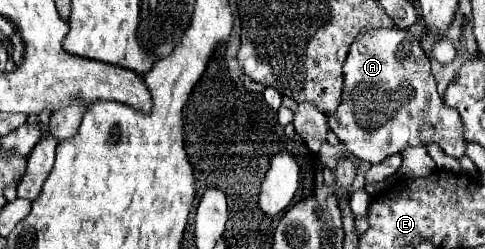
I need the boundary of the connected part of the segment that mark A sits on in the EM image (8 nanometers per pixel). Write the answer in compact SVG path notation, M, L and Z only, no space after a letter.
M370 29L360 33L350 47L348 59L344 63L344 93L342 105L328 117L330 131L348 147L352 155L368 163L380 163L386 157L400 153L408 145L424 145L424 143L438 143L442 151L450 157L462 157L466 151L466 141L462 135L460 115L444 105L436 91L436 81L430 71L430 59L422 51L420 43L414 39L412 33L404 29Z

